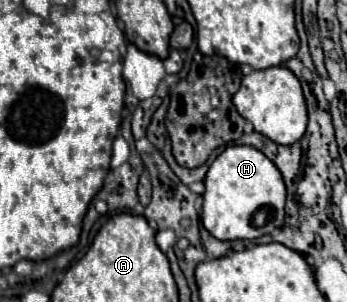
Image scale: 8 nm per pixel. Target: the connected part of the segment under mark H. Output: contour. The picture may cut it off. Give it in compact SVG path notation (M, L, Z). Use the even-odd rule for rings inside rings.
M230 145L226 147L210 165L206 177L204 177L204 203L202 203L202 225L208 229L208 233L220 241L234 241L234 239L256 239L260 235L268 235L274 229L282 227L284 223L284 201L286 201L286 187L282 181L280 171L274 167L274 163L258 149L248 145Z

